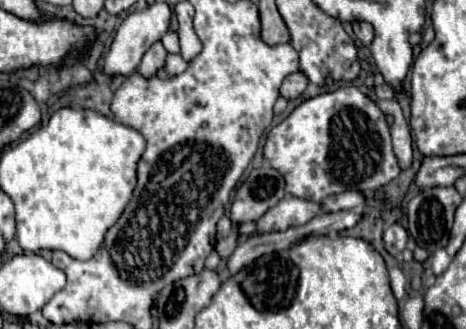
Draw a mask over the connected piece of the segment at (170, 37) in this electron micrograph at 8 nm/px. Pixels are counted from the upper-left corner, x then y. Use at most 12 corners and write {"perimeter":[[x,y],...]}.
{"perimeter":[[175,30],[163,34],[161,42],[167,52],[179,54],[179,36]]}

